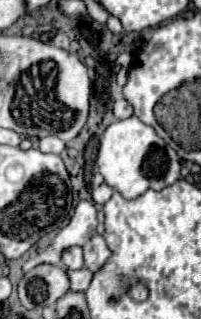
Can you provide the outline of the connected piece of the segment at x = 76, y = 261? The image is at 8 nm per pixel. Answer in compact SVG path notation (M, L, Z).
M70 247L62 253L62 261L68 269L82 269L84 259L82 259L82 247Z

